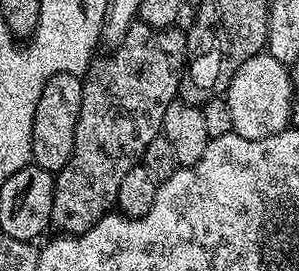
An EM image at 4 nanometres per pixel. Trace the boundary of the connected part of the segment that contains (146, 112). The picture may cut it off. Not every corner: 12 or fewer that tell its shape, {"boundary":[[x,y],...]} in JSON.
{"boundary":[[136,21],[83,75],[51,225],[81,234],[162,133],[190,42]]}

